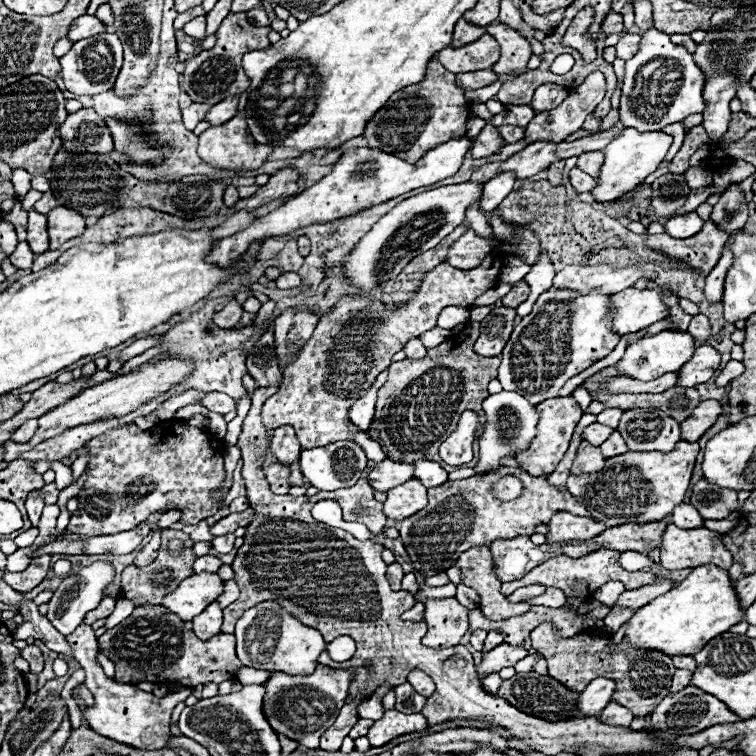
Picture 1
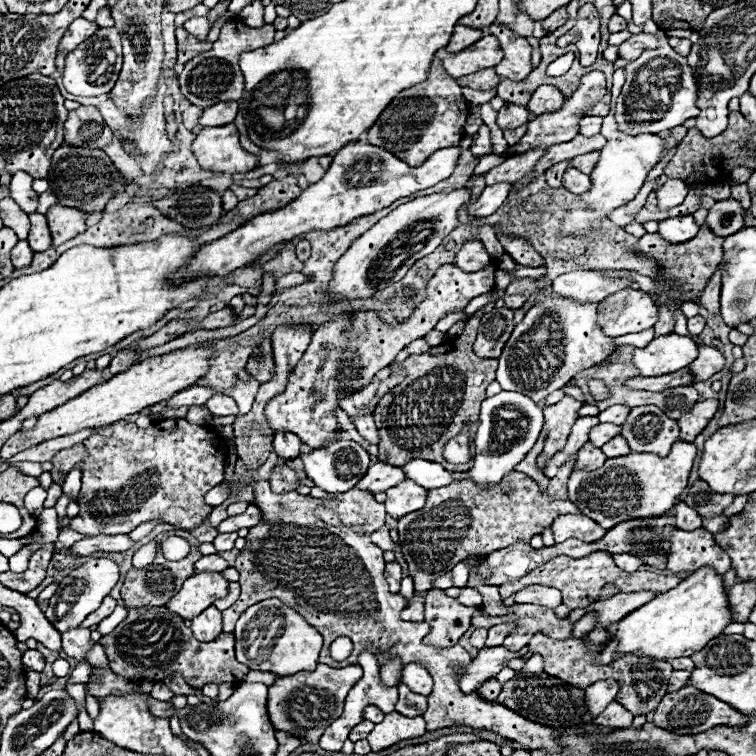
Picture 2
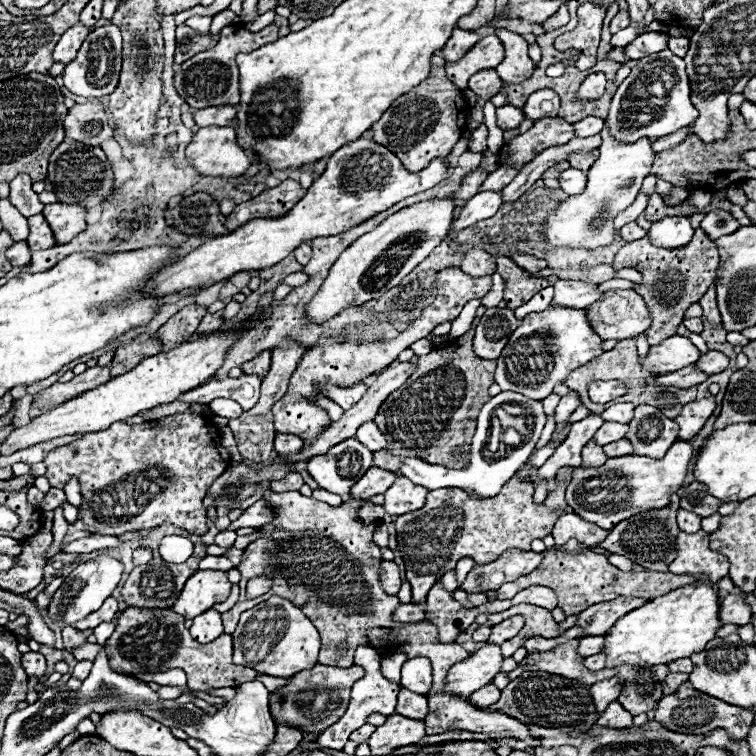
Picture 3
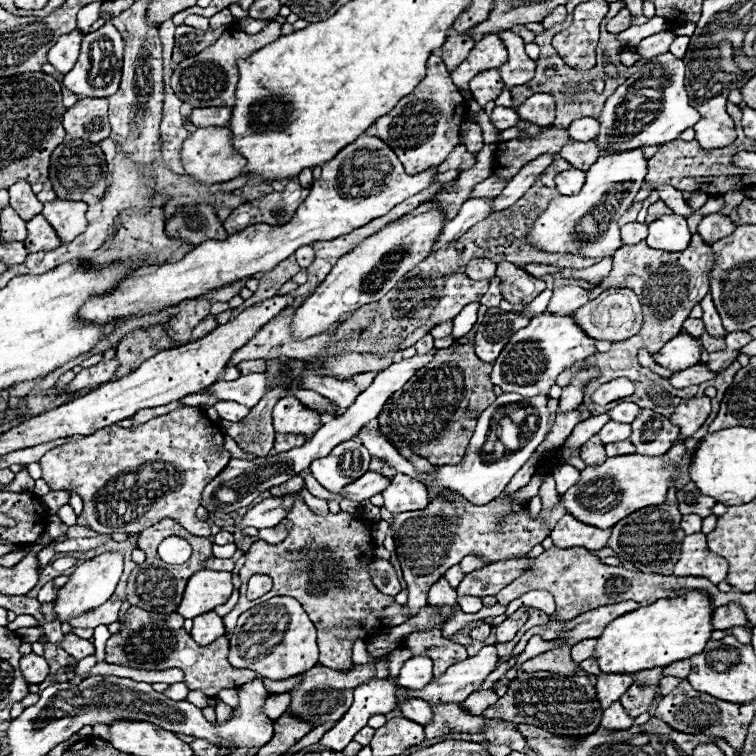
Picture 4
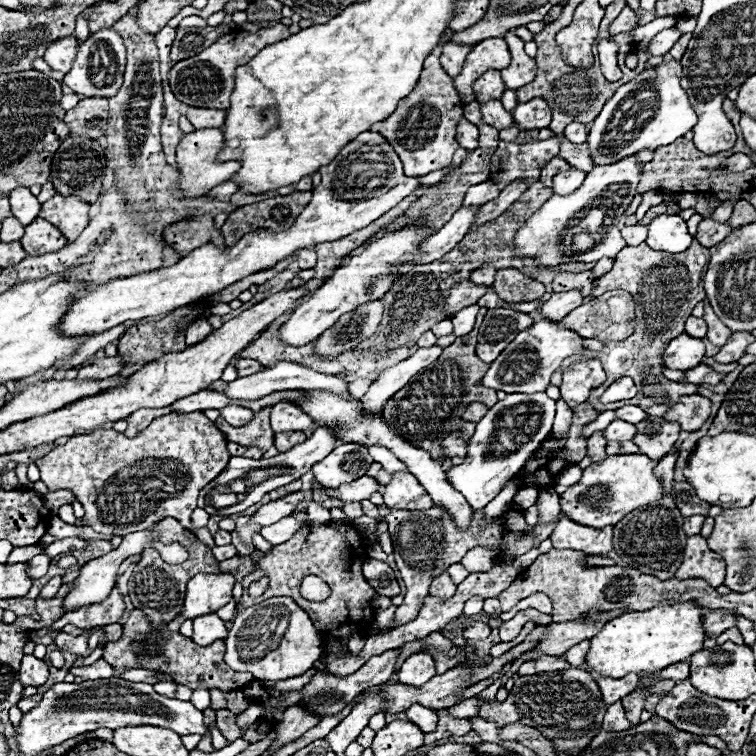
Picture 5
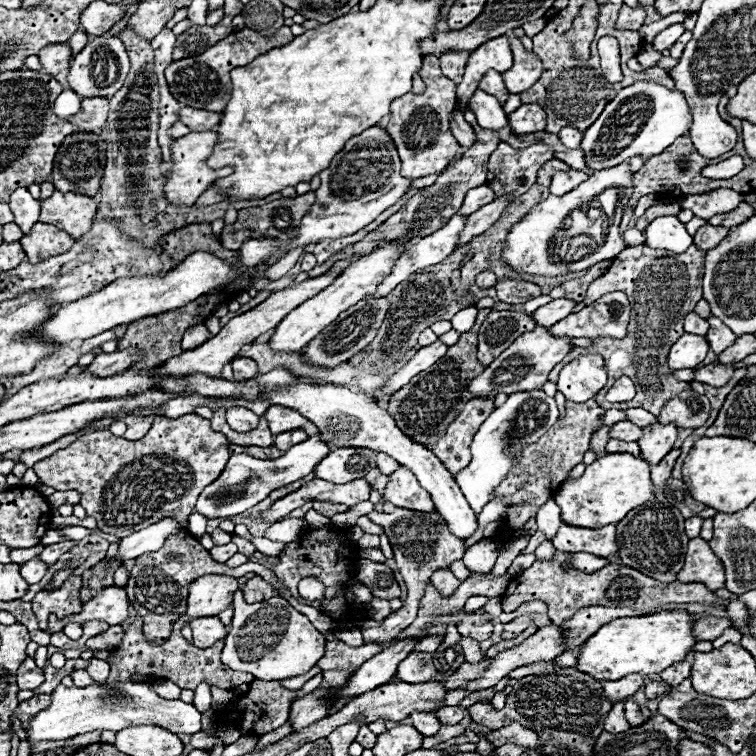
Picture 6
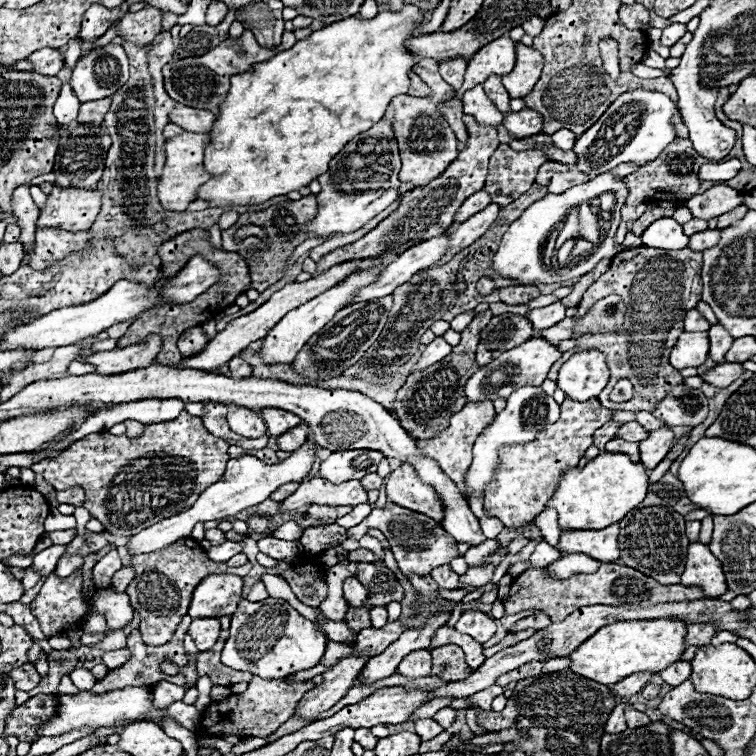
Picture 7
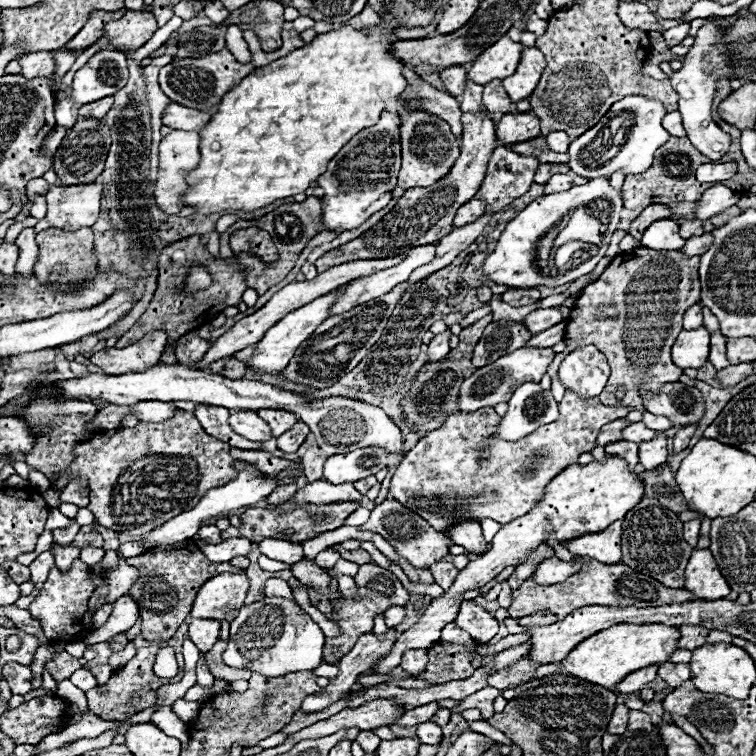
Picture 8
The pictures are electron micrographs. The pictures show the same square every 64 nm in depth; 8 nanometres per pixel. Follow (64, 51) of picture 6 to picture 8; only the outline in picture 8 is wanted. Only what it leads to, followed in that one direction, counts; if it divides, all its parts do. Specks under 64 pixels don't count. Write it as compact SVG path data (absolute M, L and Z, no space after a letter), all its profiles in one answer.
M32 52L32 54L22 54L18 58L22 66L22 76L24 78L36 78L36 76L50 76L54 74L54 60L52 52Z

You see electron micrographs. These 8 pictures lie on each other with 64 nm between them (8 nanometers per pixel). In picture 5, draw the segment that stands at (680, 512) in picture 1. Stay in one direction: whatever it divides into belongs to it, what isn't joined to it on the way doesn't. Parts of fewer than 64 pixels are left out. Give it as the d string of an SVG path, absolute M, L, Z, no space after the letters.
M690 516L690 518L684 518L684 532L686 532L688 536L700 534L700 528L702 528L704 518L706 518L706 516Z

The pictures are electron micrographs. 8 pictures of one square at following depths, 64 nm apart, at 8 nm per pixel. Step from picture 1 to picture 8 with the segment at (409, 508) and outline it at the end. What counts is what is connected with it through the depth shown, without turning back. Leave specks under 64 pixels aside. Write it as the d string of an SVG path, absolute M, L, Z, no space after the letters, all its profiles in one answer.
M566 390L564 398L560 402L558 420L552 424L540 426L536 432L528 434L520 442L504 442L504 440L494 438L498 424L502 420L494 412L494 408L480 408L472 414L450 414L438 430L432 430L428 436L424 436L416 444L416 448L412 448L404 456L404 460L400 462L400 466L396 468L396 472L392 476L390 494L400 504L410 508L418 516L422 516L434 530L438 530L442 534L448 534L448 530L456 524L456 520L458 522L460 520L482 522L484 518L492 518L500 526L504 526L516 518L528 514L536 506L536 500L540 500L540 496L544 496L544 488L554 476L558 476L570 464L578 462L580 454L592 452L592 448L596 448L596 436L598 436L600 428L612 420L626 418L626 414L632 410L632 408L606 408L598 396L580 398L580 396L572 394L572 400L580 408L568 408L568 390Z

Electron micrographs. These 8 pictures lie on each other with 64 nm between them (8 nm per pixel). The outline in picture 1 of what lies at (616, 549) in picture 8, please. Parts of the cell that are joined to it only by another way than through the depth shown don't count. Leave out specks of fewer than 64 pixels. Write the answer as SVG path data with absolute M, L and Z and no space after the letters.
M556 512L548 528L550 528L550 542L592 540L606 530L602 522L596 522L586 516L572 516L570 512Z

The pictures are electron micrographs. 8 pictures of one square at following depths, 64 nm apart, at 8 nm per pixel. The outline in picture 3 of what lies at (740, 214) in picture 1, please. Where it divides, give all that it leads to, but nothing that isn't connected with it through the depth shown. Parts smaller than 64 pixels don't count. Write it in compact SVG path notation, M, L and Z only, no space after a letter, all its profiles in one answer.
M714 210L710 214L704 216L704 220L700 222L700 228L712 238L712 240L718 240L720 236L726 236L728 232L736 232L740 224L732 218L730 212L726 210Z

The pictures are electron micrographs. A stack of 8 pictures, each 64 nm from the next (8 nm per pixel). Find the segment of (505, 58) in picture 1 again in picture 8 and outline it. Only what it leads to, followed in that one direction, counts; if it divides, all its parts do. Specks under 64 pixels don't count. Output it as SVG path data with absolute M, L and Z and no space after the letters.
M524 48L516 74L502 80L502 84L514 104L528 98L534 92L534 88L540 82L544 66L546 66L544 56L536 48Z

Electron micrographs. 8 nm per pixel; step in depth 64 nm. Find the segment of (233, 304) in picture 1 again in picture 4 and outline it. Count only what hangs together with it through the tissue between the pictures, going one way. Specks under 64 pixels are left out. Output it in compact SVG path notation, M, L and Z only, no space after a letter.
M210 314L208 318L204 318L194 330L192 330L192 336L190 336L190 342L196 342L196 340L200 340L200 338L204 338L206 334L210 334L214 328L216 328L218 324L216 324L216 320L214 320L214 316Z

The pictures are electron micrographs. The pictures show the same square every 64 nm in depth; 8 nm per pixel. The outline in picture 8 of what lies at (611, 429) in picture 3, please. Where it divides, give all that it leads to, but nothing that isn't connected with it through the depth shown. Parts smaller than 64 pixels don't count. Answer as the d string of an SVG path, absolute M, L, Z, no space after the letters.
M642 422L630 424L630 426L628 426L628 428L624 428L624 432L622 432L624 440L636 440L636 444L652 440L656 434L658 434L656 430L650 430L650 428L646 428Z

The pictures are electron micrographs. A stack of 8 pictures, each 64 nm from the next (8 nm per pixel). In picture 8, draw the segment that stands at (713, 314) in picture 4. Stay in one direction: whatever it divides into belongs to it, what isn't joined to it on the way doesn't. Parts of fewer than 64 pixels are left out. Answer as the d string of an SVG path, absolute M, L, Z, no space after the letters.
M714 332L712 334L712 346L710 346L710 362L714 366L714 370L724 370L730 362L726 358L726 336Z

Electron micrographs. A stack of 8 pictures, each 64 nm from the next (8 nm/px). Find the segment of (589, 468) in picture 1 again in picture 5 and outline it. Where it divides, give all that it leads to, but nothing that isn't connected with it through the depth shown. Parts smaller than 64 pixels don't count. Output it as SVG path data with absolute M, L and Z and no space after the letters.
M594 432L594 434L588 438L588 456L592 458L592 462L604 460L604 456L606 456L604 448L606 448L604 432Z

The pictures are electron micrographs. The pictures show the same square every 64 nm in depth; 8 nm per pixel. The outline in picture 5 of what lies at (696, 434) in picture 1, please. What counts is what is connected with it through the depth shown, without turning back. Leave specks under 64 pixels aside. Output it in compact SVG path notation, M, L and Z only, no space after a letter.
M692 394L692 396L682 396L666 414L664 420L672 420L678 422L682 426L682 430L698 430L710 416L710 400L700 396L700 394Z

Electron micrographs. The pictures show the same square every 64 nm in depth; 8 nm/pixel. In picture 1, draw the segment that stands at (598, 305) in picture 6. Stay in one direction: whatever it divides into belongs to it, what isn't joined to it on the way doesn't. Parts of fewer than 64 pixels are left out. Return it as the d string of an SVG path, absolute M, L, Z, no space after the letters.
M626 288L622 292L612 294L612 332L624 336L630 332L638 332L664 316L670 310L660 300L660 288L656 290L636 290Z

